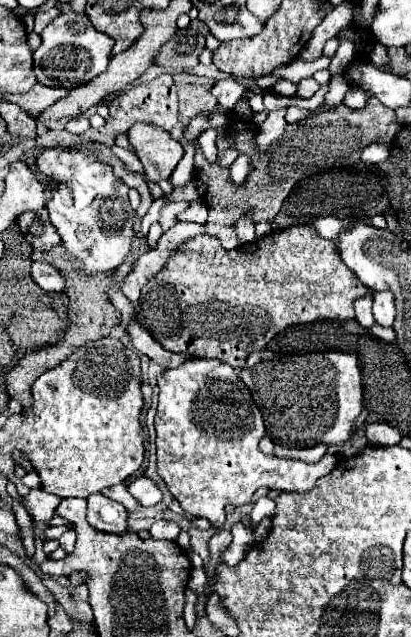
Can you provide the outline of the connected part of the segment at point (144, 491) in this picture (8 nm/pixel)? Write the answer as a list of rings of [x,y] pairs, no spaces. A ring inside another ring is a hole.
[[[147,476],[137,478],[135,482],[131,482],[127,486],[129,494],[141,504],[141,506],[153,506],[161,500],[161,490],[157,488],[157,484],[153,480],[149,480]]]

